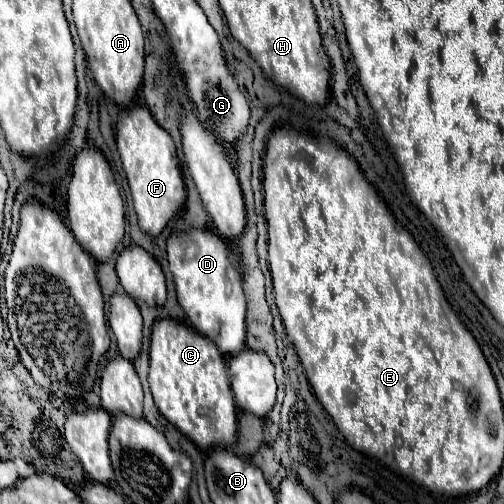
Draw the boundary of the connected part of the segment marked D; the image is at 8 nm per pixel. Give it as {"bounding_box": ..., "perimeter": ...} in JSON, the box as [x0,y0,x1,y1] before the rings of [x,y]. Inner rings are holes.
{"bounding_box":[166,229,248,353],"perimeter":[[[186,229],[170,235],[166,251],[176,283],[178,303],[188,315],[192,327],[212,339],[222,353],[240,353],[244,349],[248,303],[246,295],[232,295],[232,281],[228,279],[230,249],[226,241],[210,229]]]}

